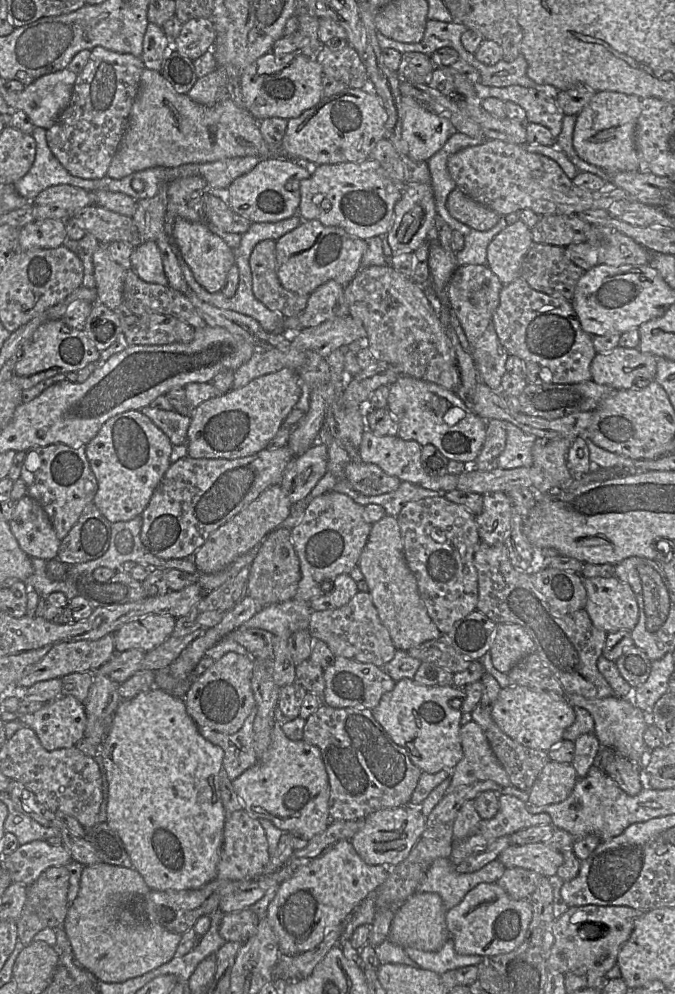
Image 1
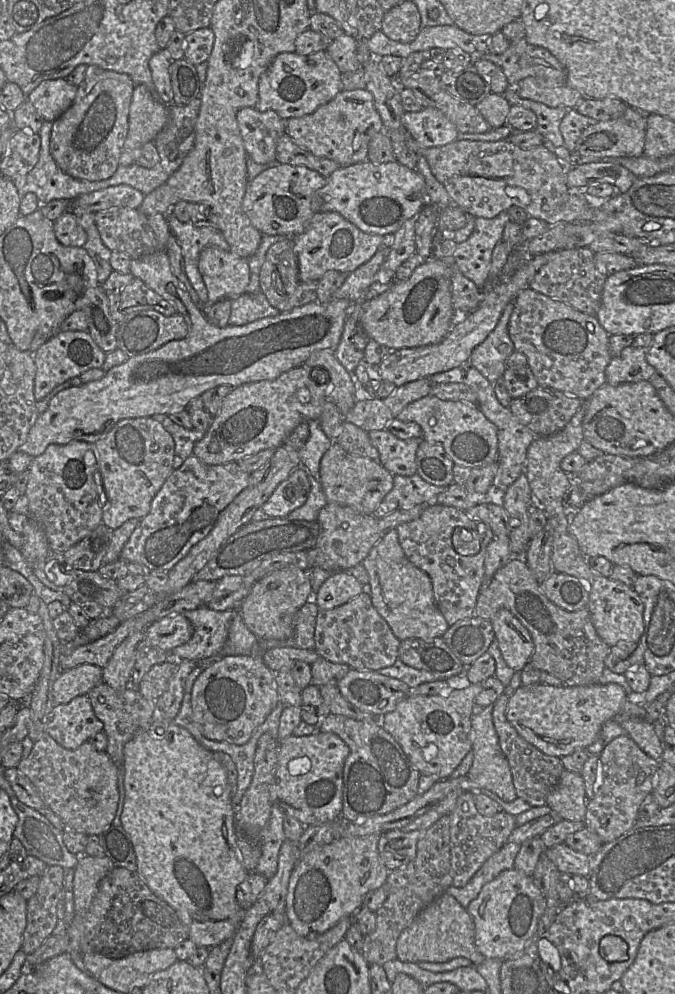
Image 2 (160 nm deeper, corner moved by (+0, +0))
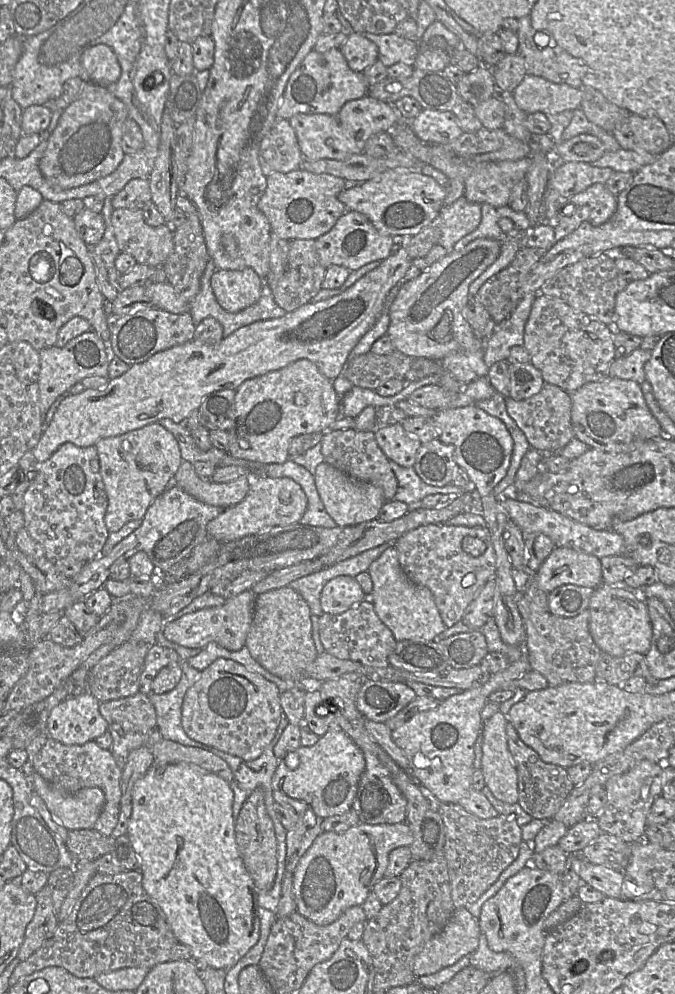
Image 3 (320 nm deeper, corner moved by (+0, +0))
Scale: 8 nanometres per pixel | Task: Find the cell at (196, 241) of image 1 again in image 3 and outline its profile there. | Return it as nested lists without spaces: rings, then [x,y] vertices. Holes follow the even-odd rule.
[[[216,269],[210,285],[220,306],[237,313],[256,303],[260,297],[264,280],[252,269]]]

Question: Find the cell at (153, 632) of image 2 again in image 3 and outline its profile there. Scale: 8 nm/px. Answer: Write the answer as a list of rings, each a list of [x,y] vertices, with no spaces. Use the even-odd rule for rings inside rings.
[[[252,590],[243,591],[226,599],[221,606],[204,608],[179,618],[170,618],[166,620],[161,631],[167,640],[186,648],[203,649],[209,643],[215,642],[227,650],[238,651],[246,645],[255,599],[256,594]]]

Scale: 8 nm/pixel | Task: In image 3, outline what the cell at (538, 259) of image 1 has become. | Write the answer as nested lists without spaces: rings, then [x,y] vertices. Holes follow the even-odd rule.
[[[607,253],[584,258],[572,265],[558,271],[547,280],[540,288],[540,293],[545,296],[558,298],[573,309],[583,312],[592,318],[614,329],[614,311],[616,296],[624,290],[629,281],[618,270],[614,259]]]

